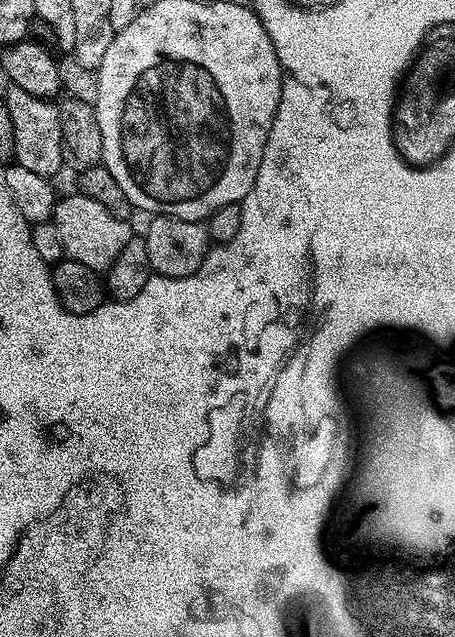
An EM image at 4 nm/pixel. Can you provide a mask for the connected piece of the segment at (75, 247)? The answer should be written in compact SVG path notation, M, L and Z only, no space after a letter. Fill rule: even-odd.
M71 192L67 198L59 197L54 204L53 224L60 234L60 244L64 244L66 258L72 262L79 262L88 268L99 272L109 270L111 264L124 252L124 244L132 237L130 222L118 218L104 204L96 200L88 200L88 196Z

